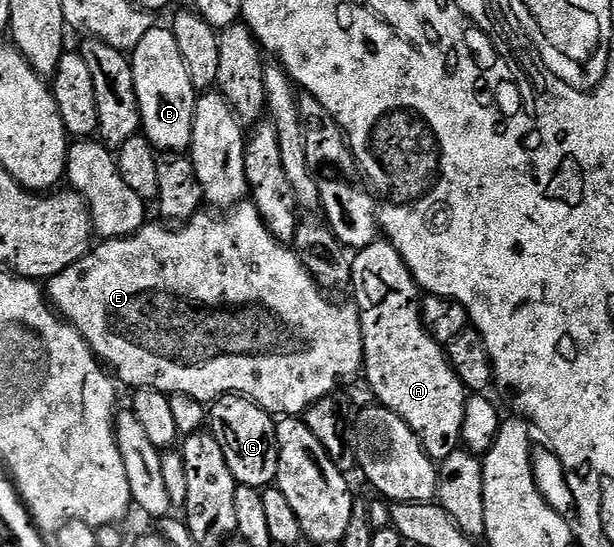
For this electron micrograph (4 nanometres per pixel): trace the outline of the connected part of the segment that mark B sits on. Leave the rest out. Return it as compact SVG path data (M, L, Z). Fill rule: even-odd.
M156 27L136 43L130 57L136 99L142 116L141 132L154 144L155 150L185 154L192 139L194 108L200 93L194 88L192 75L180 56L173 28Z

